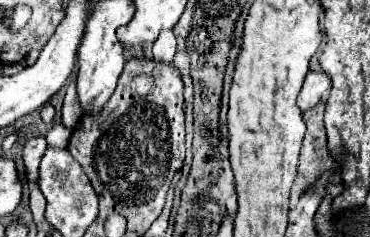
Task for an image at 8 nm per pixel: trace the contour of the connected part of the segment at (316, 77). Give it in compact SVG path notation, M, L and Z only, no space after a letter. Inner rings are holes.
M310 71L304 79L304 85L298 95L298 107L302 111L312 109L328 89L330 89L330 77L322 71Z

